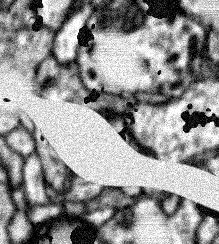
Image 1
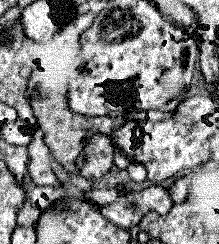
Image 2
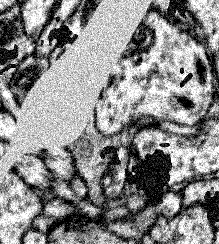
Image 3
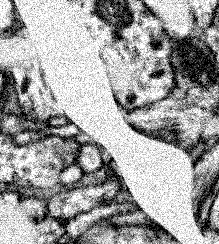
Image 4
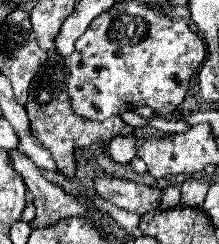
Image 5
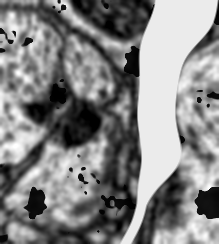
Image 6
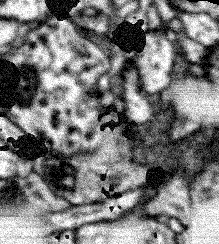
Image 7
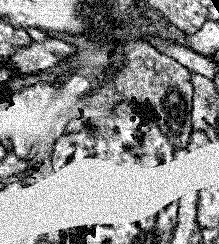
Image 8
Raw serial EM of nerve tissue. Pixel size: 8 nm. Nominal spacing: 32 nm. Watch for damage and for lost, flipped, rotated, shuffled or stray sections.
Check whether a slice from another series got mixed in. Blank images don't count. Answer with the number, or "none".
6

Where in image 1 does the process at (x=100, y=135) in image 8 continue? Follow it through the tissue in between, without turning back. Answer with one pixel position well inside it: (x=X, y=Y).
(x=138, y=45)

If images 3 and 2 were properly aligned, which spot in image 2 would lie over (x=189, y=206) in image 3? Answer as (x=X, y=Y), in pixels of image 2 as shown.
(x=183, y=204)

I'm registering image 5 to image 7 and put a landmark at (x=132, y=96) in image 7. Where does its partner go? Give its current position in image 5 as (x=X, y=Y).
(x=138, y=142)

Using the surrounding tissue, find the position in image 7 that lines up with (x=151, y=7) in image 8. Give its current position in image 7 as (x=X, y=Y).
(x=151, y=220)

